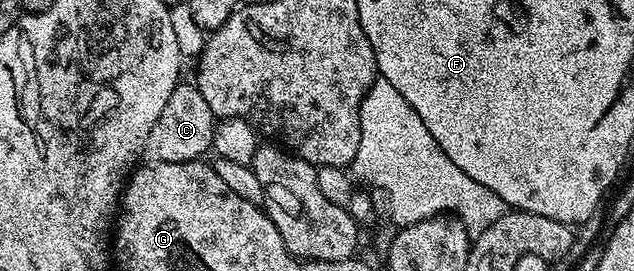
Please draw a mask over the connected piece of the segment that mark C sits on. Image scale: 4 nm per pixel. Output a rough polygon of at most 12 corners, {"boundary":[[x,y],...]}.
{"boundary":[[194,81],[173,87],[145,140],[147,162],[204,157],[217,119]]}

